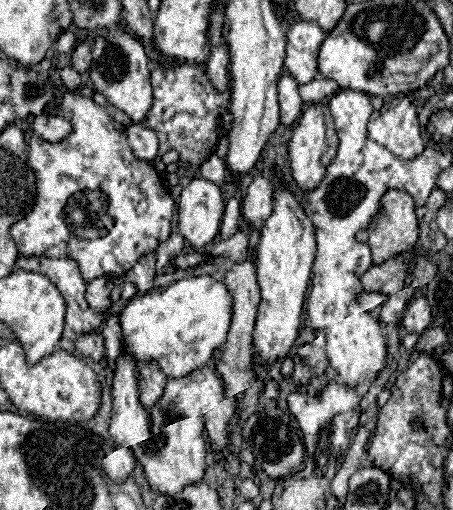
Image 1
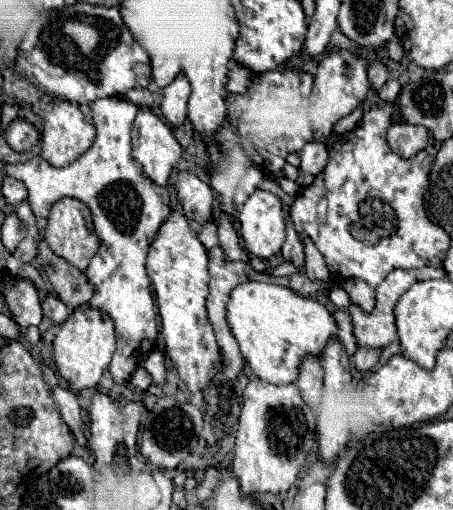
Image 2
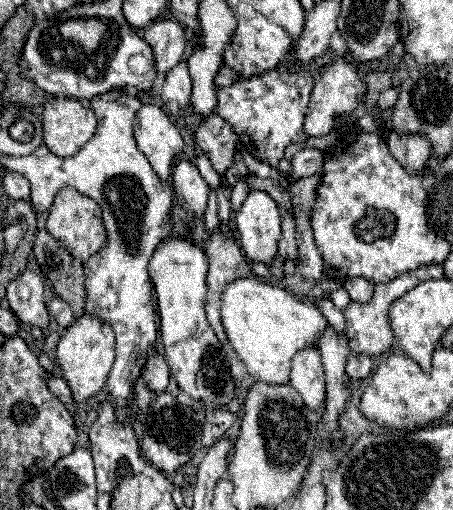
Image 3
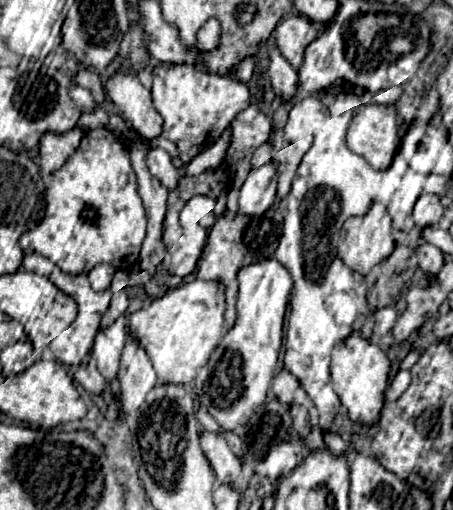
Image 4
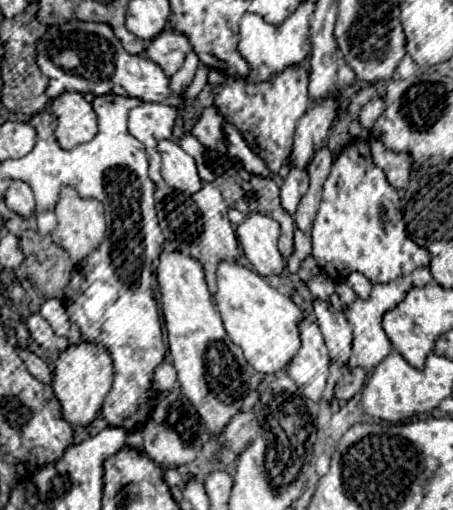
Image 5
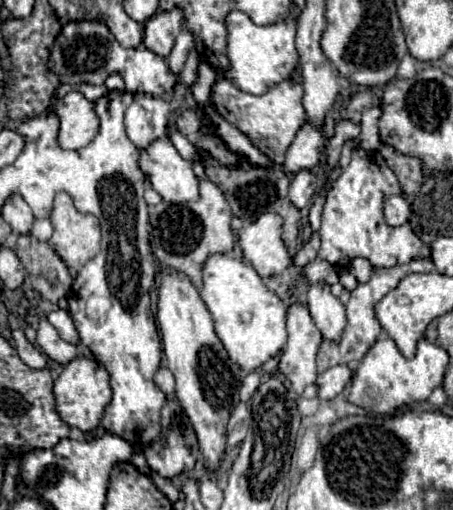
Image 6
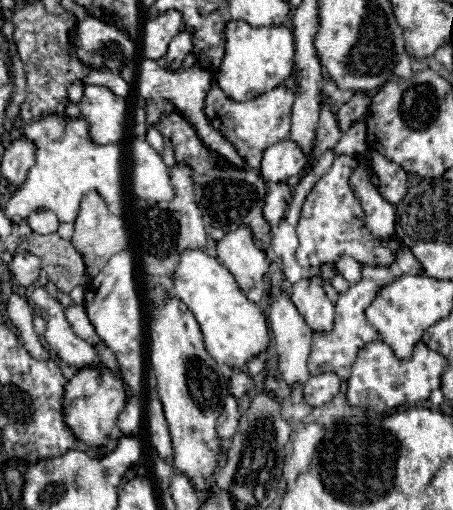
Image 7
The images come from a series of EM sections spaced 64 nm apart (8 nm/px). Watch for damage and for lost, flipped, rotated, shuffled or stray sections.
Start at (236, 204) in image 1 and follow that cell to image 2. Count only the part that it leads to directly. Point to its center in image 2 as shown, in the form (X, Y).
(225, 183)

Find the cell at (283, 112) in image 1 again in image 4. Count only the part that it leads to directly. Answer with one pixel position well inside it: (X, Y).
(283, 77)

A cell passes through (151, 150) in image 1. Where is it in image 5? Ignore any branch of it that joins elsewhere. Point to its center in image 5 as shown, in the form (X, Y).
(294, 188)

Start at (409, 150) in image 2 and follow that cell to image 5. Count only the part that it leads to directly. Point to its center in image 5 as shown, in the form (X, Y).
(398, 166)

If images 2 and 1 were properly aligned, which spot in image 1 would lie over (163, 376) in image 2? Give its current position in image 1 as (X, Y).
(278, 383)

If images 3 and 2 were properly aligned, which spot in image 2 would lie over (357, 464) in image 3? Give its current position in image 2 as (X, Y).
(354, 459)

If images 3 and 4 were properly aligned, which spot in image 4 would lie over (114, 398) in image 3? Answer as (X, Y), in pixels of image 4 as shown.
(330, 407)

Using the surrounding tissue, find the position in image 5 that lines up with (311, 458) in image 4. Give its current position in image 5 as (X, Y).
(134, 446)

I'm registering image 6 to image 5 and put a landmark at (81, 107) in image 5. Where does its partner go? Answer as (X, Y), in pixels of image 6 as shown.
(79, 109)

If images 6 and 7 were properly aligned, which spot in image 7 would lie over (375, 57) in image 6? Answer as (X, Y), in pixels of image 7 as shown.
(370, 57)

